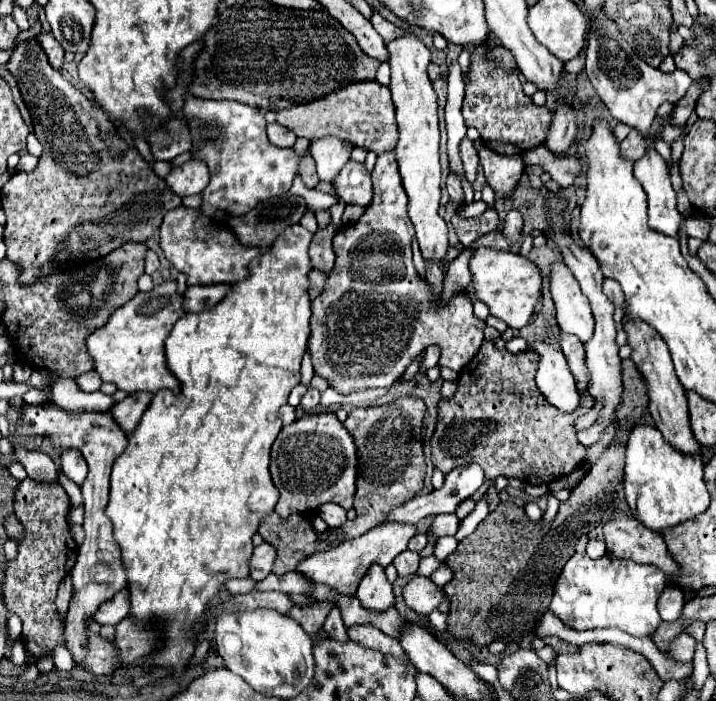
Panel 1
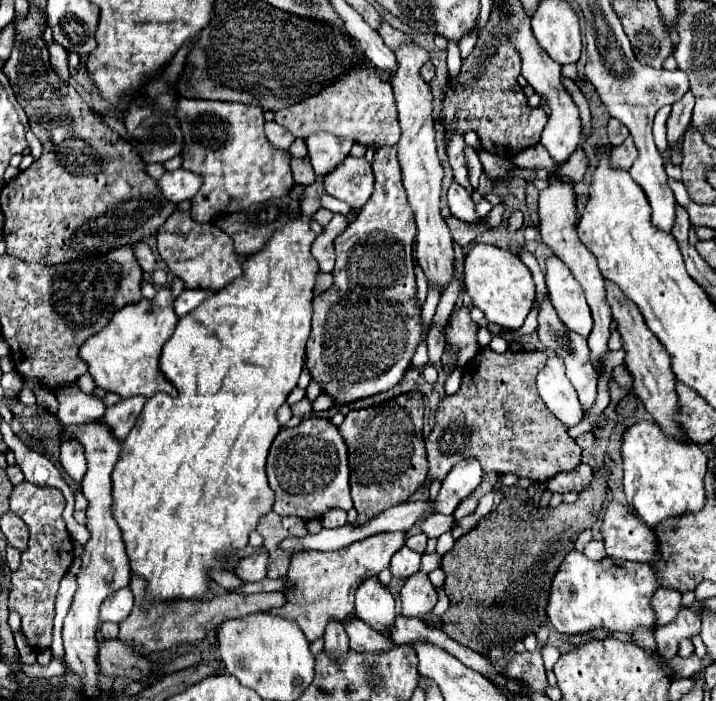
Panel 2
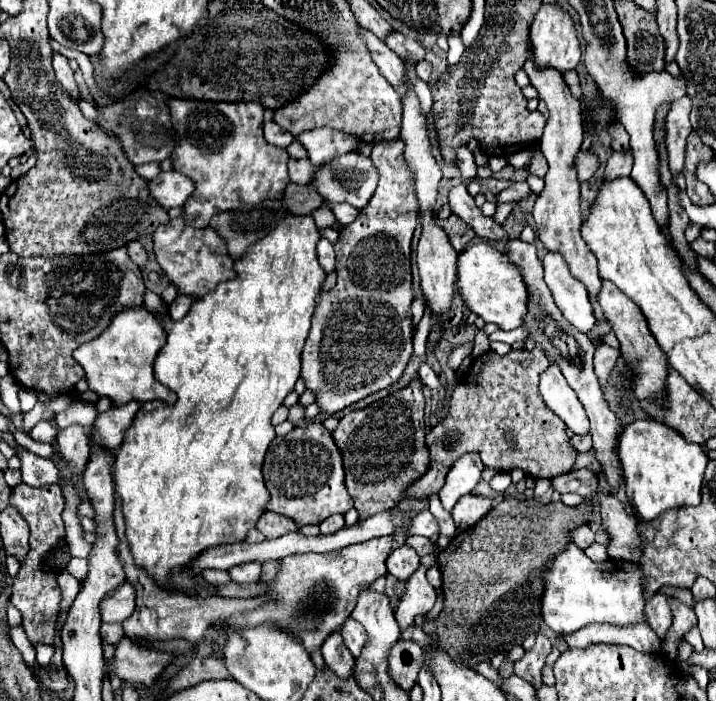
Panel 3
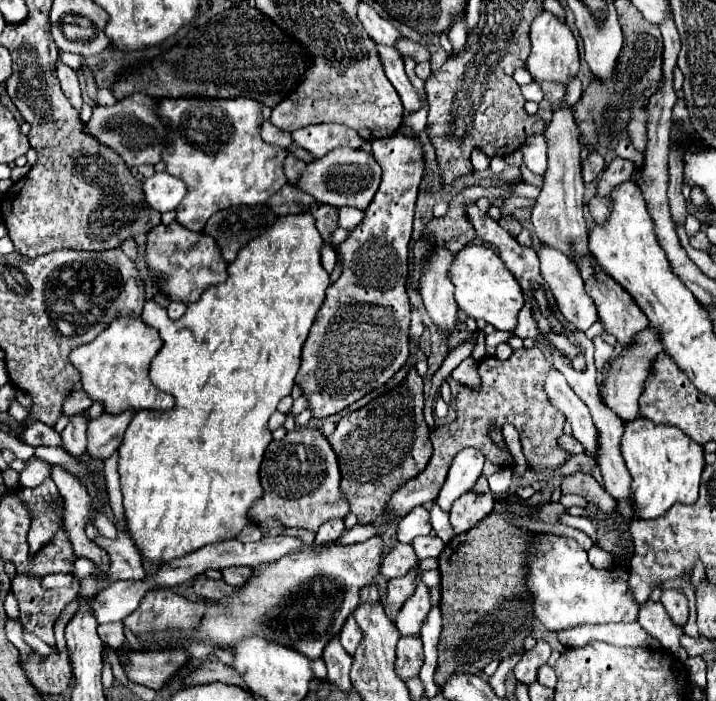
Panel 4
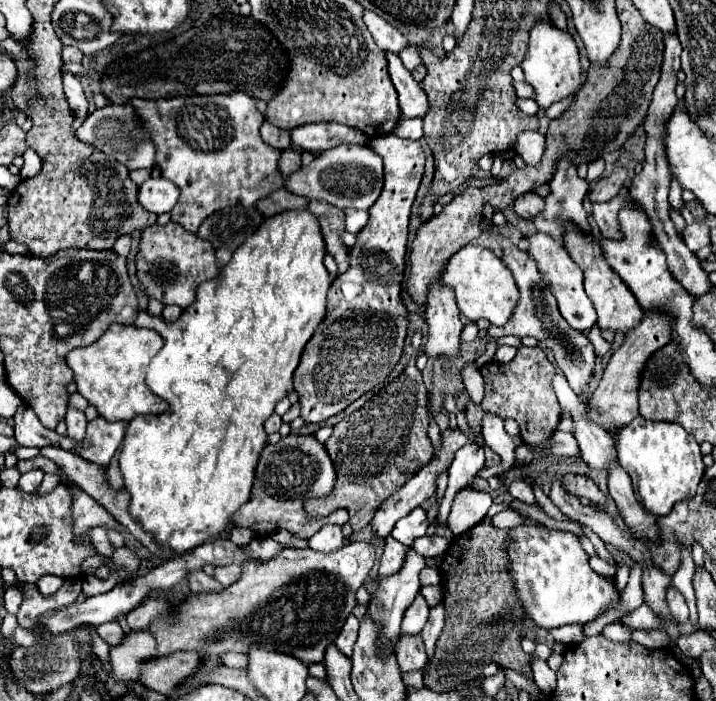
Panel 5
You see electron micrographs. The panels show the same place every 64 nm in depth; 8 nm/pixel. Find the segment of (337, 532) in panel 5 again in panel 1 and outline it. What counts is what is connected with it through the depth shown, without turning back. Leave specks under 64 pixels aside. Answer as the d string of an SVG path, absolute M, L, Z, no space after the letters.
M324 504L318 510L318 516L328 524L328 528L340 528L346 522L346 510L338 504Z

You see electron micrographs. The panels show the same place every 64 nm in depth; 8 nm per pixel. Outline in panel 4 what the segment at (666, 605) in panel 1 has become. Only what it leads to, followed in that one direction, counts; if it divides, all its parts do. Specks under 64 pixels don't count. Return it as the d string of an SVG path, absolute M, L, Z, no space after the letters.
M650 600L646 604L640 606L638 612L638 624L656 640L660 640L660 644L670 652L678 650L678 642L684 634L684 628L674 626L674 622L670 620L670 616L666 616L666 610L662 608L662 604L650 604Z

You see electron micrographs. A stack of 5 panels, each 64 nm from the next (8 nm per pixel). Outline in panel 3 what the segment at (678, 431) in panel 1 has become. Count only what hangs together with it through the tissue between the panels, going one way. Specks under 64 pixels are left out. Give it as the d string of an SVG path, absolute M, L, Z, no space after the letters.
M602 280L602 290L598 294L598 304L602 306L604 318L606 322L612 326L612 332L616 334L618 342L620 342L620 352L626 364L630 364L630 368L634 368L634 376L638 376L638 380L634 380L634 392L638 400L650 398L650 400L660 400L662 392L666 388L666 364L668 358L666 354L656 346L654 336L650 336L646 318L642 316L642 310L638 310L638 306L614 284L610 284L610 280Z

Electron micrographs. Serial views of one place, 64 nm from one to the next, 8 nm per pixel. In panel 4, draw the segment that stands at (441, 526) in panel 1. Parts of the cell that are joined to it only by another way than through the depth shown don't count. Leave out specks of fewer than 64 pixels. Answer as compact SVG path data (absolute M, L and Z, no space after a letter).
M424 506L414 508L412 512L408 512L396 530L396 538L402 544L410 544L416 536L426 536L430 534L432 524L430 524L430 512Z

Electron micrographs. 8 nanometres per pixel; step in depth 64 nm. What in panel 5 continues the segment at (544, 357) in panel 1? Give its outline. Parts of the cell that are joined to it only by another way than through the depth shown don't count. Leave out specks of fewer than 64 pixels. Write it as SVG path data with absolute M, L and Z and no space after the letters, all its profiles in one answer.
M556 374L554 376L554 392L558 396L560 406L568 408L574 424L576 424L576 440L582 452L582 460L594 468L594 470L602 470L608 472L614 464L616 464L616 448L614 448L614 440L610 438L610 434L602 428L598 428L596 424L590 424L588 416L586 416L586 406L578 400L578 396L572 392L568 380L564 374Z

